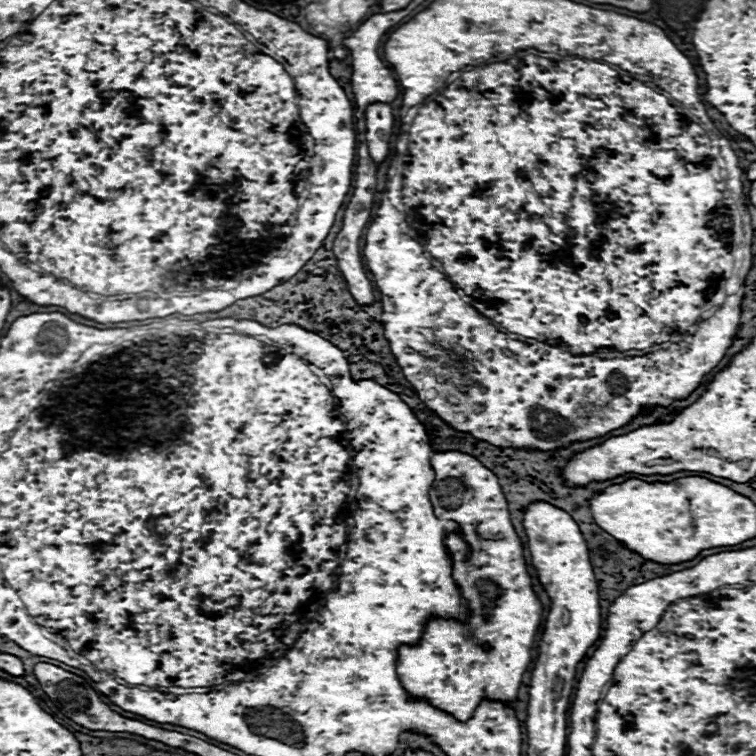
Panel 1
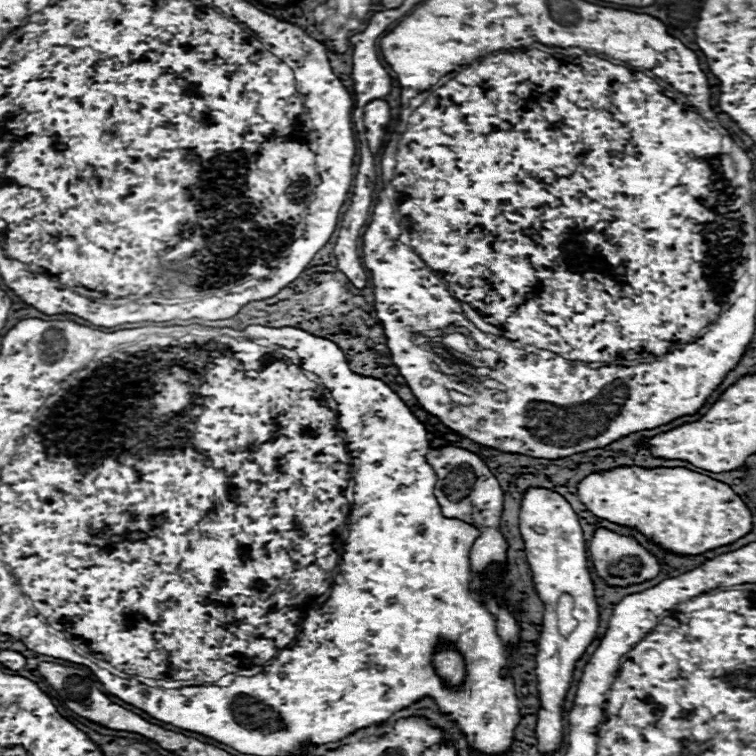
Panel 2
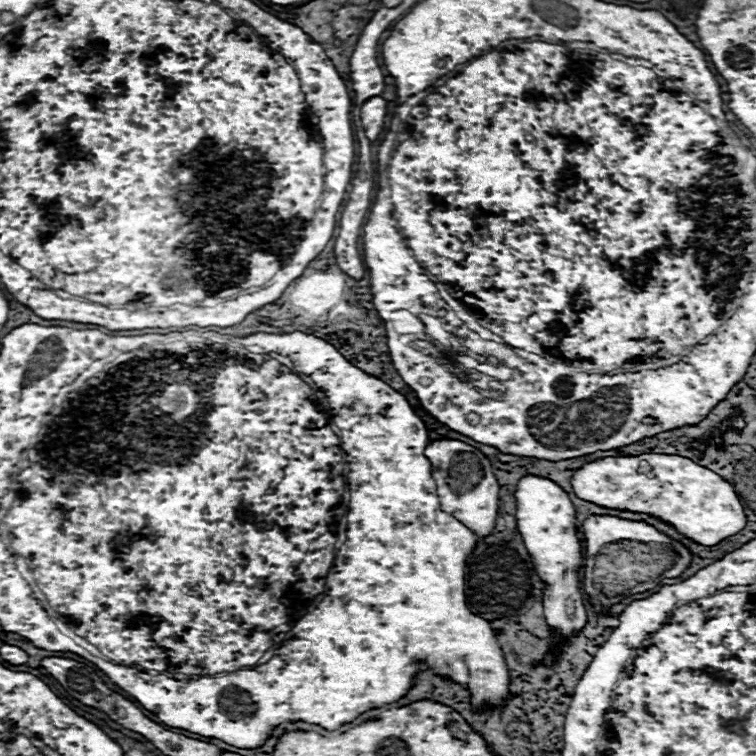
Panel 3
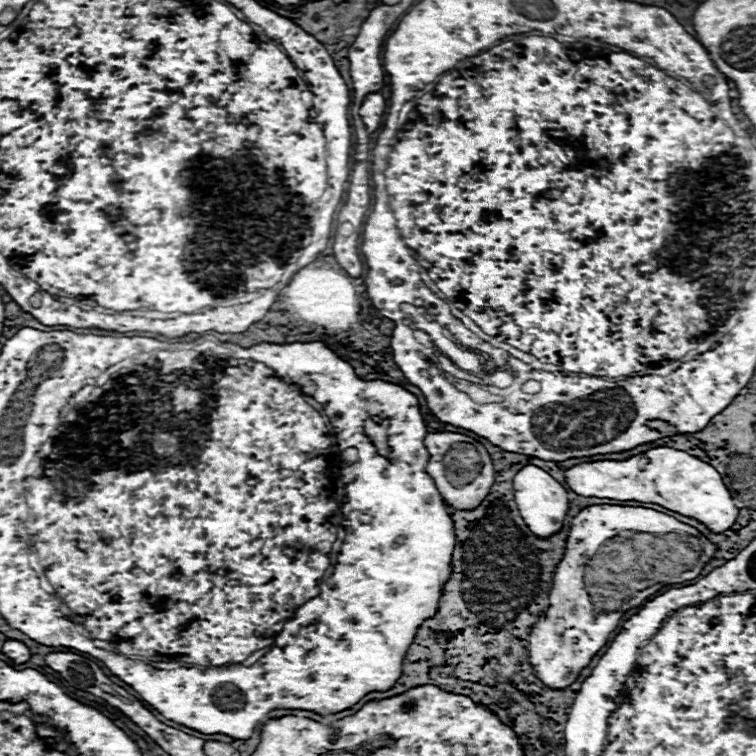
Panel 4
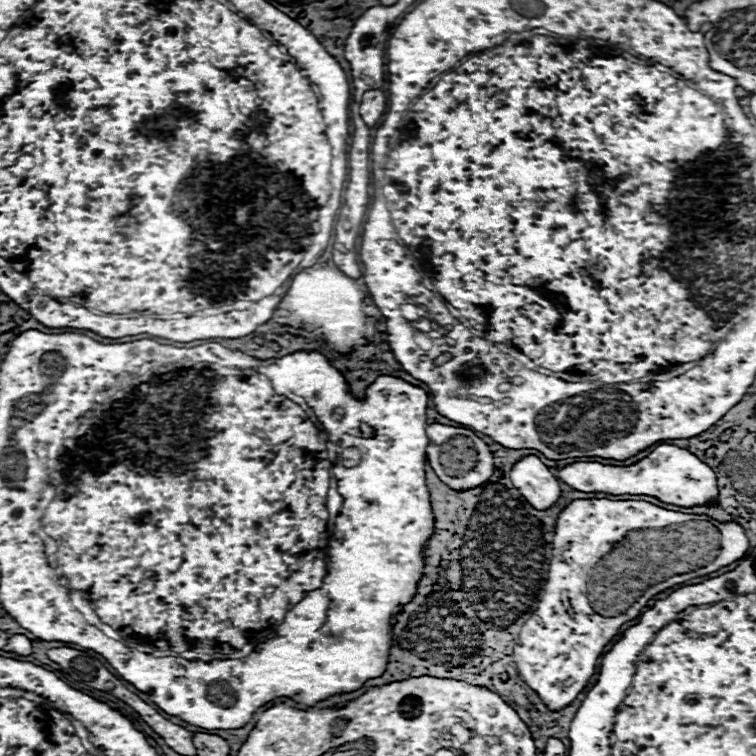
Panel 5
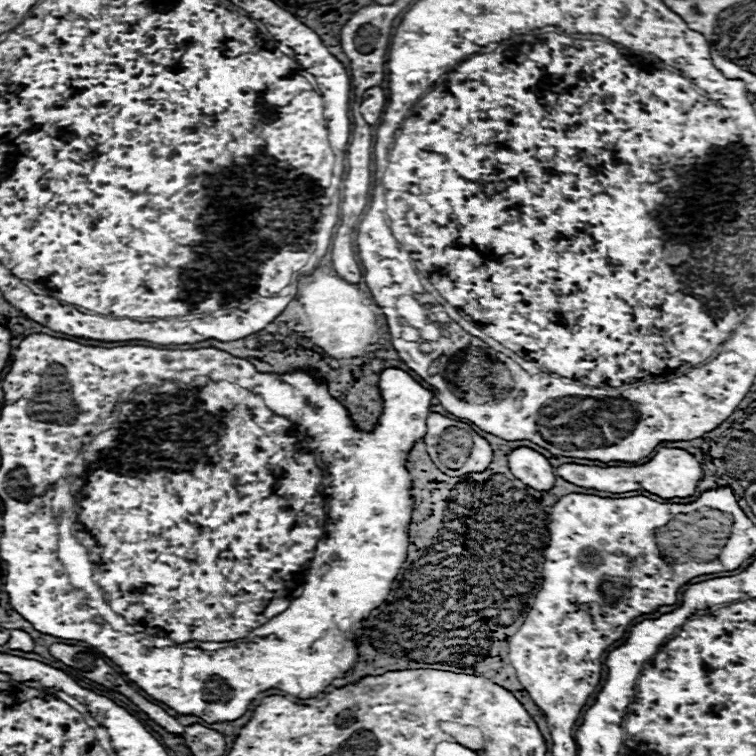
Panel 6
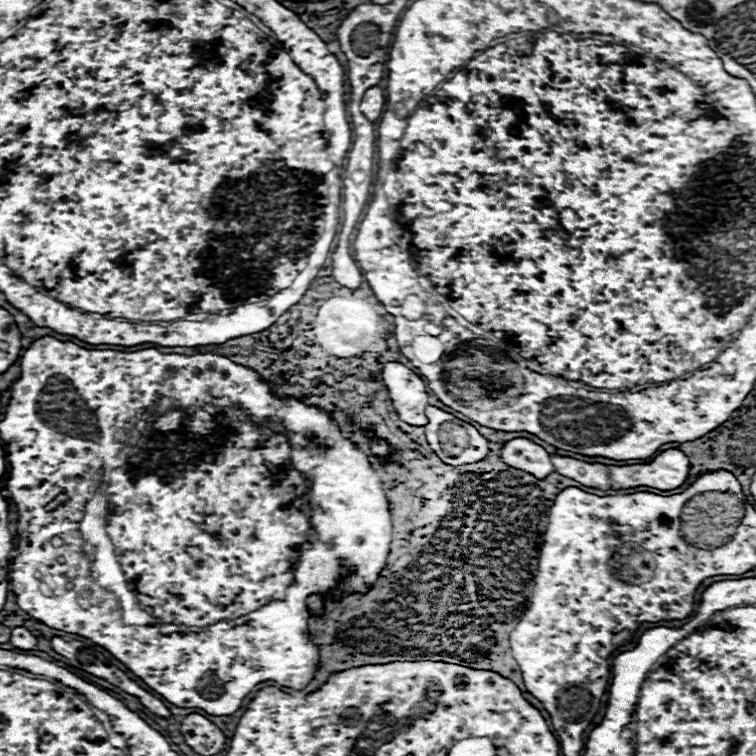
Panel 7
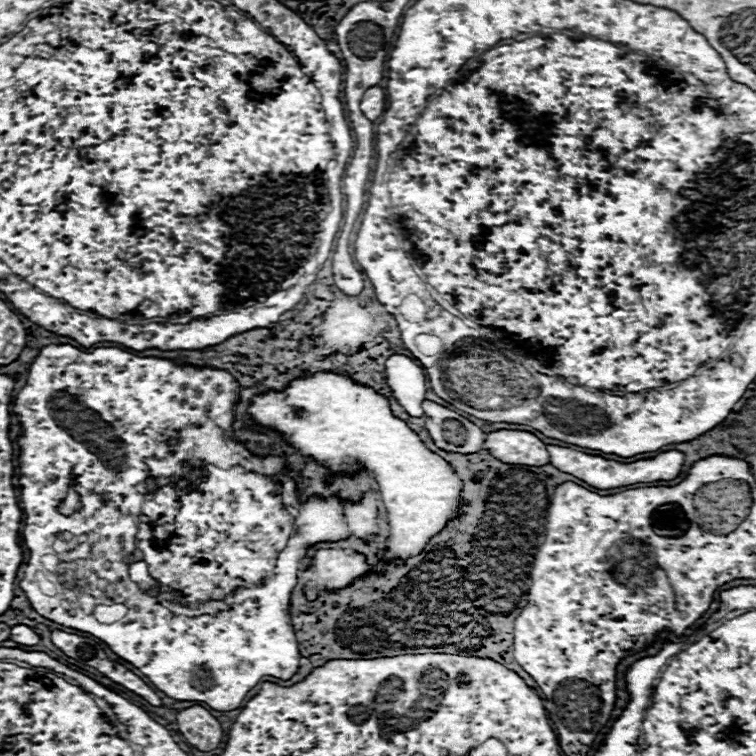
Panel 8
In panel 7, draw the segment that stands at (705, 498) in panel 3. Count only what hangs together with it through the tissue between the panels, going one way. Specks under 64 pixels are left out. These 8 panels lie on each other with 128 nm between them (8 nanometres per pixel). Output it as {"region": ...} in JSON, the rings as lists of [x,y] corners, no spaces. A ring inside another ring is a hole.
{"region":[[[678,448],[660,452],[650,464],[604,466],[604,464],[588,464],[588,462],[566,458],[566,456],[552,456],[552,464],[558,474],[572,478],[588,488],[598,488],[598,490],[626,490],[626,488],[636,488],[636,486],[650,486],[650,488],[658,488],[658,490],[676,490],[690,476],[690,460]]]}

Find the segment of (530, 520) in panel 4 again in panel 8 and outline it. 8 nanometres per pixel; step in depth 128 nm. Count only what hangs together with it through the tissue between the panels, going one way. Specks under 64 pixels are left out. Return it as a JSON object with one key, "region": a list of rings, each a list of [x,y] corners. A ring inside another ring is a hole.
{"region":[[[498,430],[486,436],[484,448],[494,458],[518,466],[546,466],[550,464],[546,444],[530,432],[520,430]]]}

